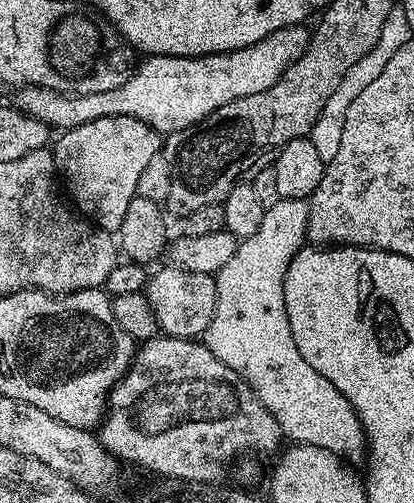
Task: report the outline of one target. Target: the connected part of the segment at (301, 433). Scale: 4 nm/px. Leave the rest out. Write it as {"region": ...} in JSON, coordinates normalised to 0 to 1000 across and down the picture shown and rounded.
{"region":[[[674,394],[669,406],[643,412],[630,429],[630,447],[623,449],[621,461],[611,461],[611,469],[585,475],[570,487],[563,511],[543,525],[543,533],[534,533],[529,543],[517,547],[519,579],[524,581],[524,596],[519,598],[519,618],[514,620],[514,636],[505,636],[505,652],[495,666],[495,686],[505,692],[505,700],[514,700],[514,708],[524,708],[524,716],[534,716],[534,724],[553,724],[553,732],[563,732],[563,740],[572,740],[601,763],[601,771],[616,775],[621,795],[630,795],[630,803],[640,803],[640,811],[650,811],[650,819],[659,827],[659,835],[669,835],[669,843],[684,853],[686,865],[705,881],[713,883],[756,883],[766,891],[785,891],[785,899],[804,899],[819,911],[841,922],[874,920],[882,911],[882,873],[877,869],[877,845],[862,827],[862,819],[843,795],[833,795],[833,787],[824,787],[824,779],[814,779],[814,771],[804,771],[804,763],[795,763],[795,755],[785,755],[785,748],[775,748],[775,740],[766,740],[756,732],[746,732],[746,716],[737,716],[737,708],[727,708],[727,700],[717,700],[717,684],[708,684],[708,660],[698,652],[698,628],[688,620],[688,541],[693,529],[708,517],[713,503],[732,495],[737,475],[742,473],[742,439],[746,437],[746,402],[739,394]]]}

